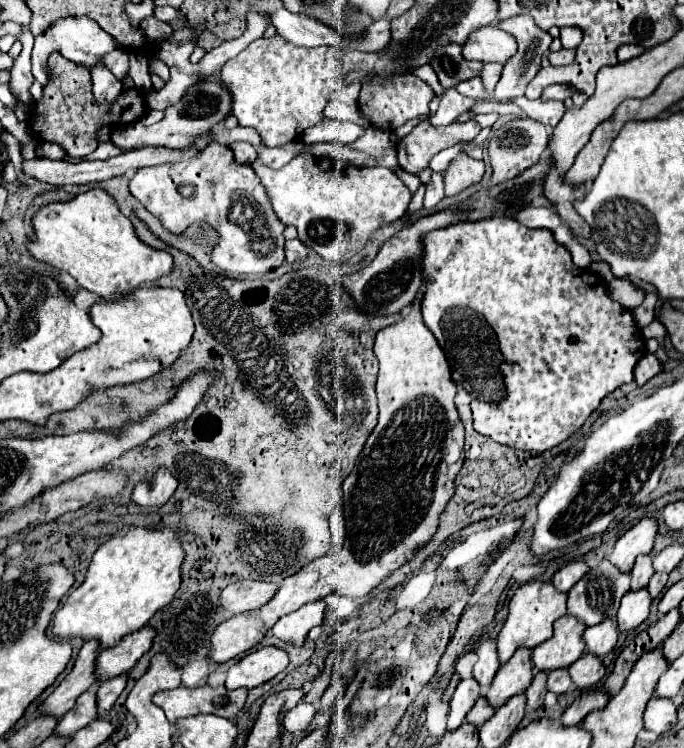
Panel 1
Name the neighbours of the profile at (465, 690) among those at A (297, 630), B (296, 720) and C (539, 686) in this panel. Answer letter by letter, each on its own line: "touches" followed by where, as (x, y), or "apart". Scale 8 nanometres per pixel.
A: apart
B: apart
C: apart

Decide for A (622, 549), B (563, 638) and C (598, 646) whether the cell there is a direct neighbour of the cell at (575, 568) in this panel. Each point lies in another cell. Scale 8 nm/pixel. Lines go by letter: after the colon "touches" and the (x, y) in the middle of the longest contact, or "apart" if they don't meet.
A: apart
B: apart
C: apart

